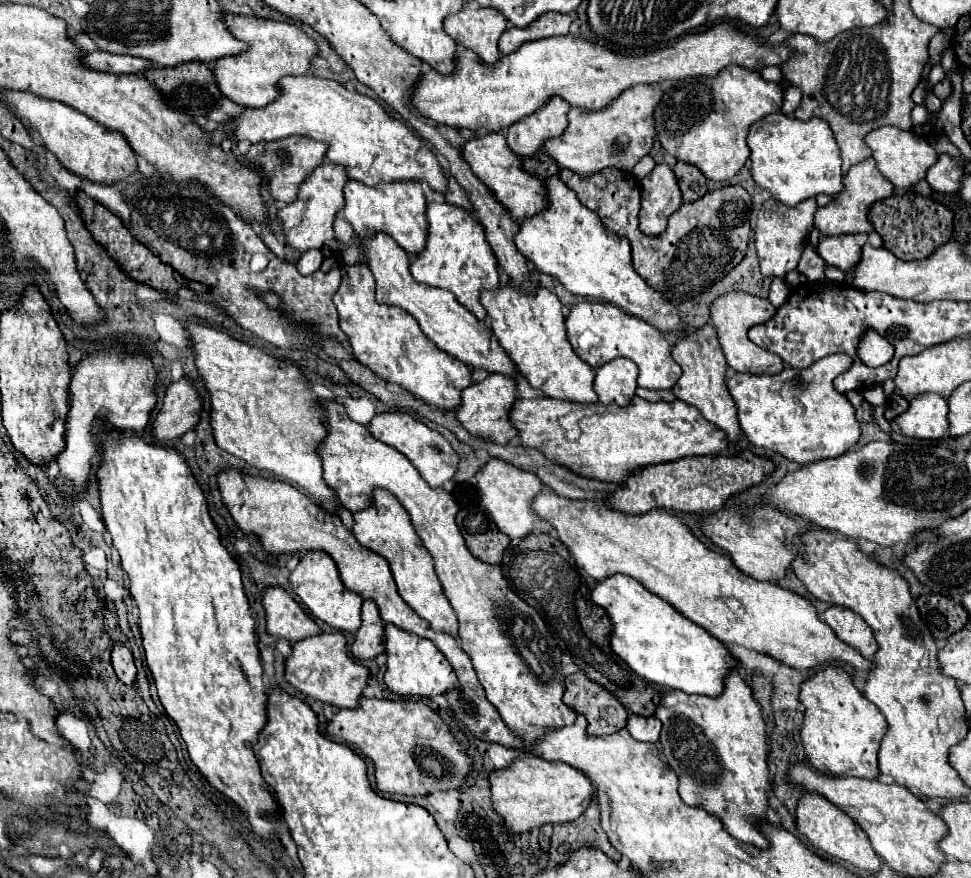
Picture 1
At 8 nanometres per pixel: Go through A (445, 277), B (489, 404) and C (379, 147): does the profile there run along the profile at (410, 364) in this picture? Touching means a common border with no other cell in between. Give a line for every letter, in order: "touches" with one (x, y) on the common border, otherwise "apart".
A: apart
B: touches (460, 396)
C: apart

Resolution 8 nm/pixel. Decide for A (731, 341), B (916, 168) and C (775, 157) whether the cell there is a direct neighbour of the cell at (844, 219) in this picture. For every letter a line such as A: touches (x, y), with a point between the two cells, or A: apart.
A: apart
B: touches (883, 175)
C: touches (843, 187)

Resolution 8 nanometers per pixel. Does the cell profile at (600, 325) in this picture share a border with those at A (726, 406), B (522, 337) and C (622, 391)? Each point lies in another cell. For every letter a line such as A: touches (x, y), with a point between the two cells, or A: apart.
A: touches (677, 365)
B: touches (573, 348)
C: touches (629, 359)

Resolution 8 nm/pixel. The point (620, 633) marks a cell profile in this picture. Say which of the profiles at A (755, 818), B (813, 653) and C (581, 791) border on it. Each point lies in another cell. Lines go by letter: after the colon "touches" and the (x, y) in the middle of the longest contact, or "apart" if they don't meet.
A: touches (704, 695)
B: touches (668, 602)
C: apart

